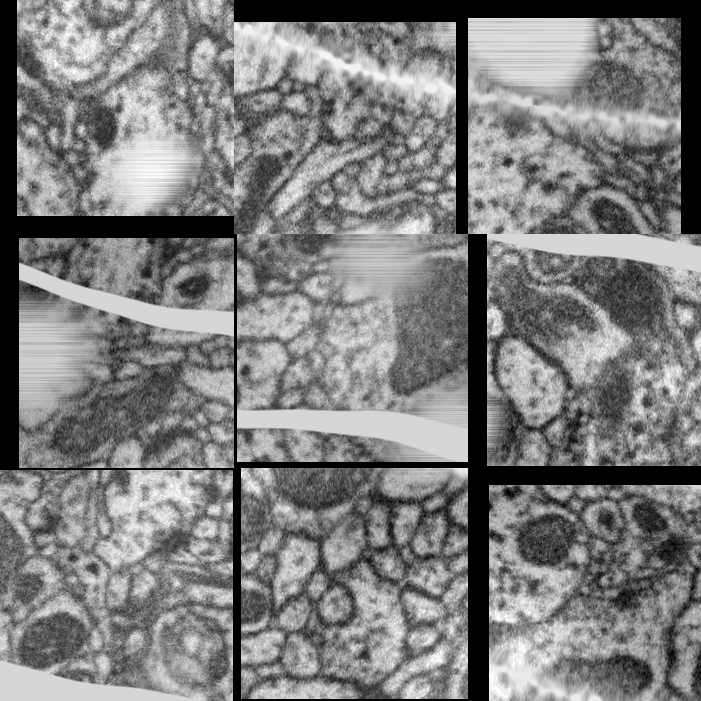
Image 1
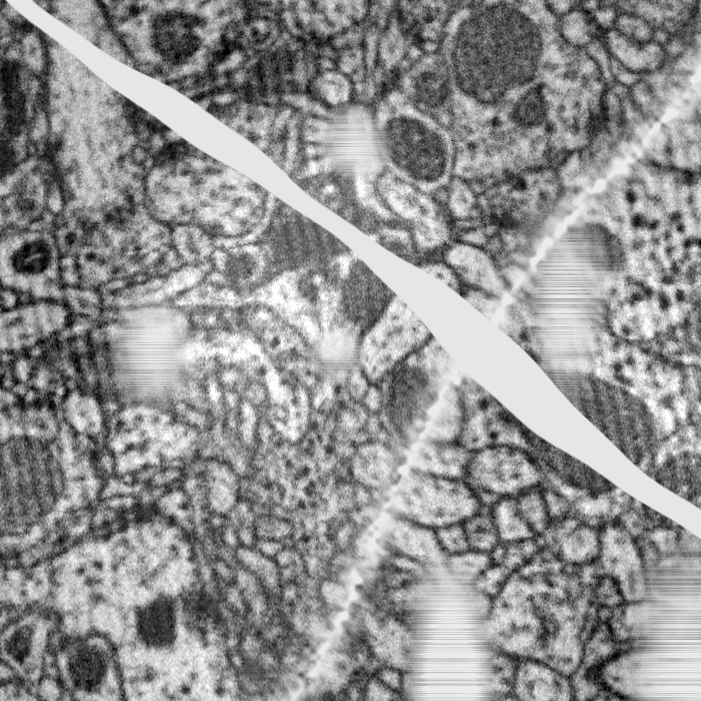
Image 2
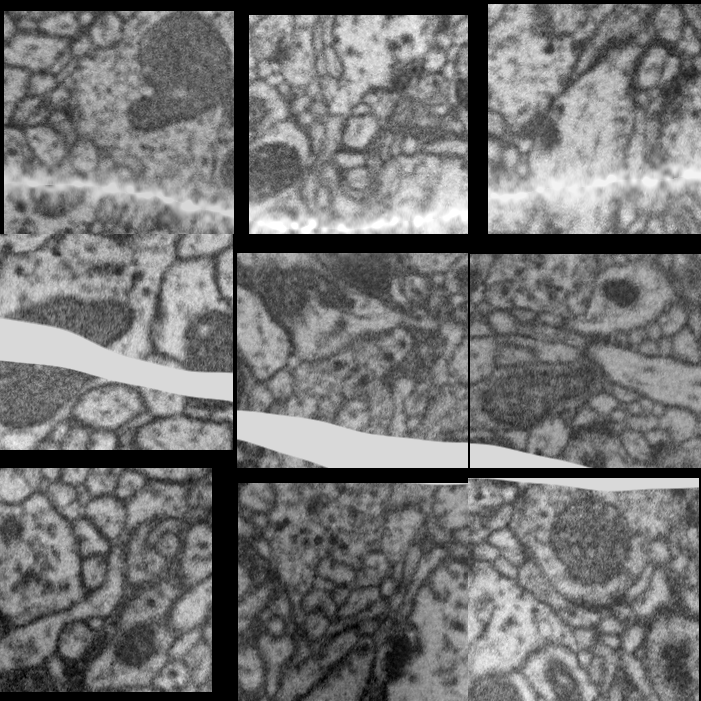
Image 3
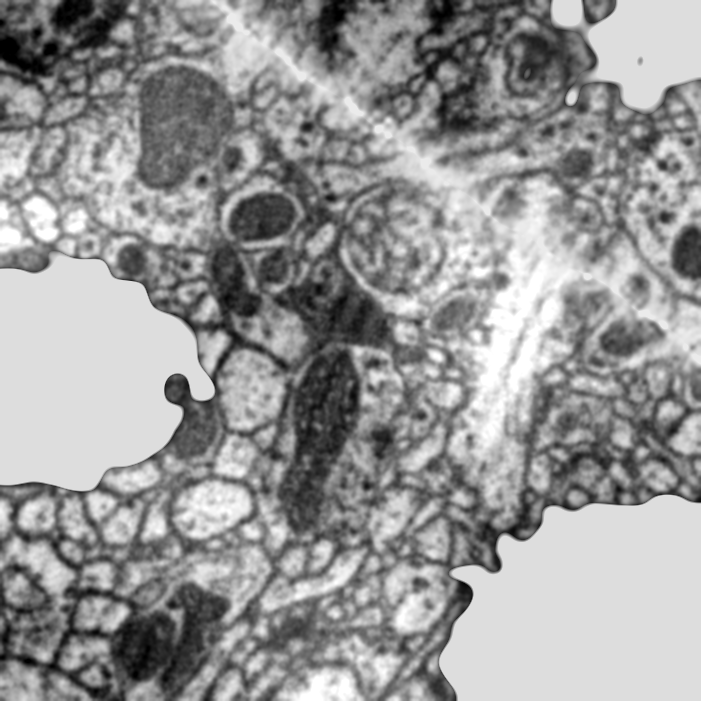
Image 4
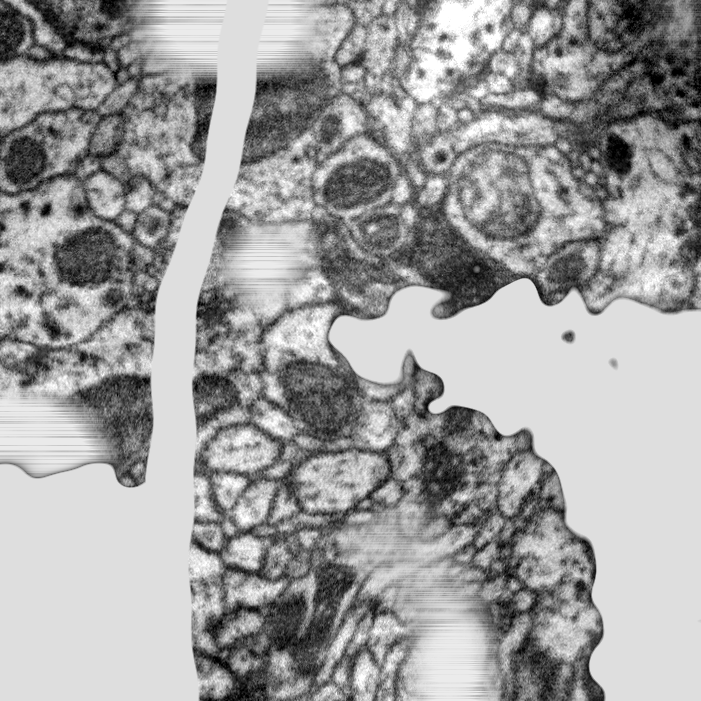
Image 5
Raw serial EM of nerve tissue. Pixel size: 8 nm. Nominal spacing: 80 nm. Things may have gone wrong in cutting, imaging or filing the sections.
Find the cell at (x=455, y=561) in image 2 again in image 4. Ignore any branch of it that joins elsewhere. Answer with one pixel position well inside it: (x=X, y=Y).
(x=101, y=576)

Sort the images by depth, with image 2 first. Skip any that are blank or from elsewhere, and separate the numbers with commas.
2, 3, 1, 5, 4

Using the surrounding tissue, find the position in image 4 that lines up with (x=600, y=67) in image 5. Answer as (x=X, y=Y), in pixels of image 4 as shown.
(x=507, y=114)

